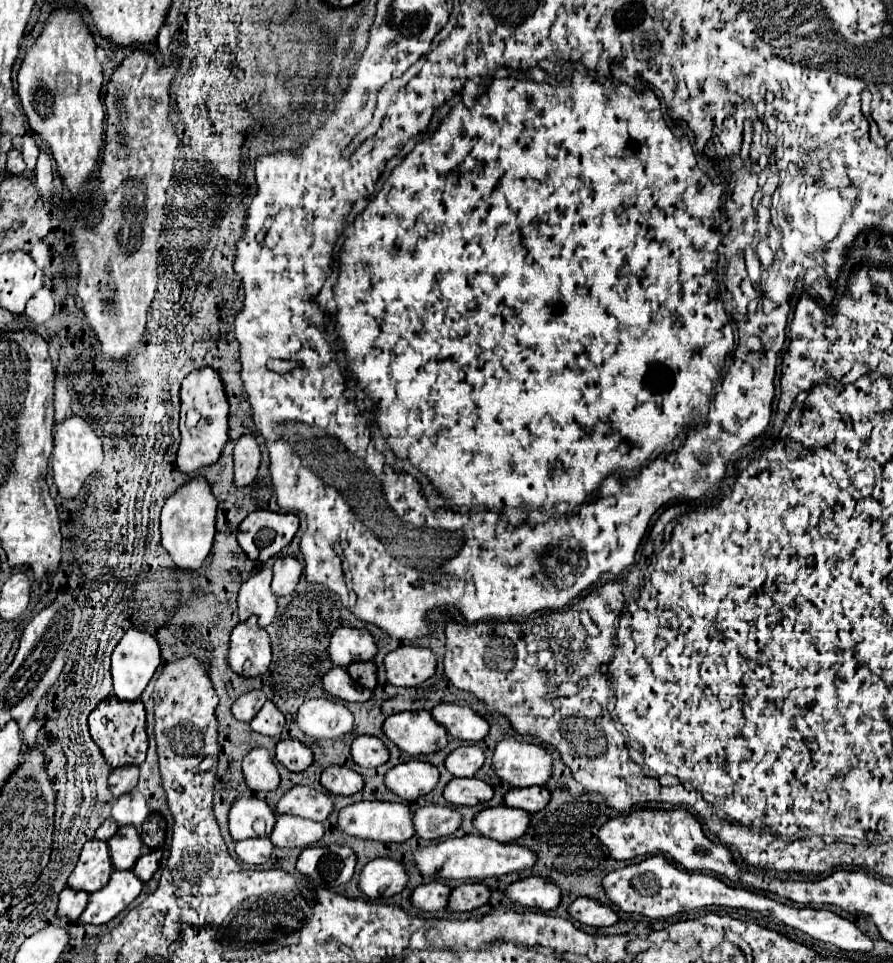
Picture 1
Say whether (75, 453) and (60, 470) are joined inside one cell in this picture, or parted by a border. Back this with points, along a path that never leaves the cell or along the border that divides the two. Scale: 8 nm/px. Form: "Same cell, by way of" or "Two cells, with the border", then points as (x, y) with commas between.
Same cell, by way of (66, 461)

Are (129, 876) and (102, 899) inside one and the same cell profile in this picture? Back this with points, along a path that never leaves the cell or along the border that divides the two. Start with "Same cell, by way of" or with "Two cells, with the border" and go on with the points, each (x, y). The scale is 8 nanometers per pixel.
Same cell, by way of (115, 886)

